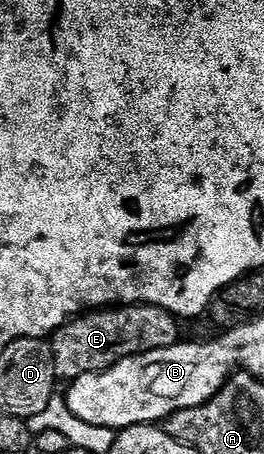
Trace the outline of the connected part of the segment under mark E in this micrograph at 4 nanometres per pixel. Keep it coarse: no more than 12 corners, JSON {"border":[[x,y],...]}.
{"border":[[146,304],[95,308],[50,335],[56,379],[74,380],[180,341]]}

